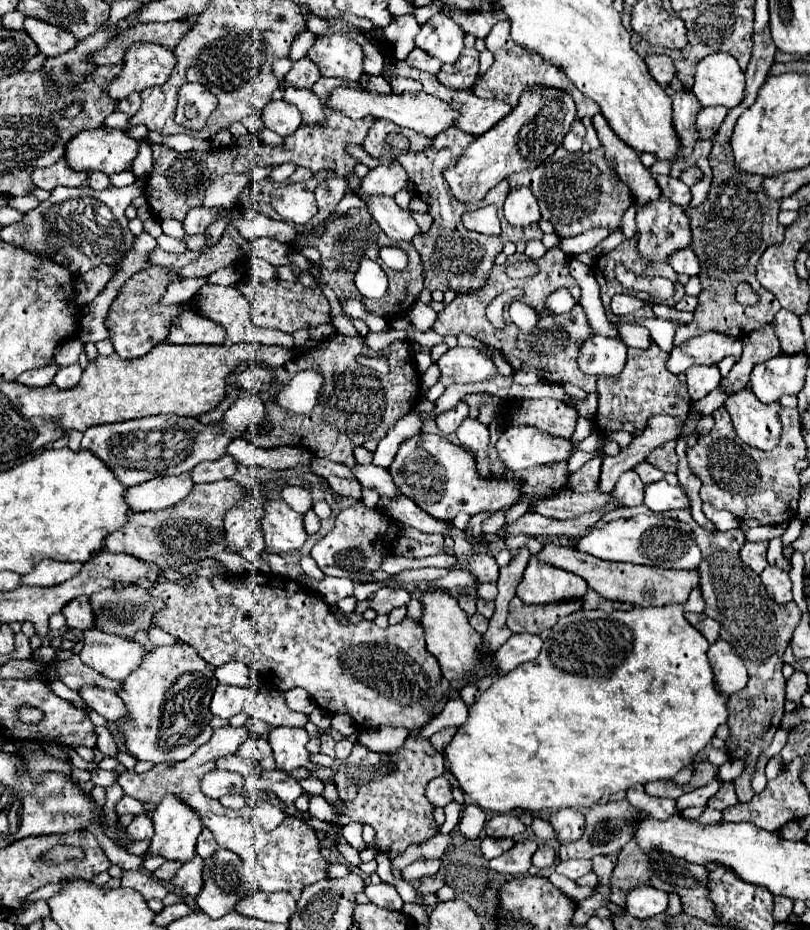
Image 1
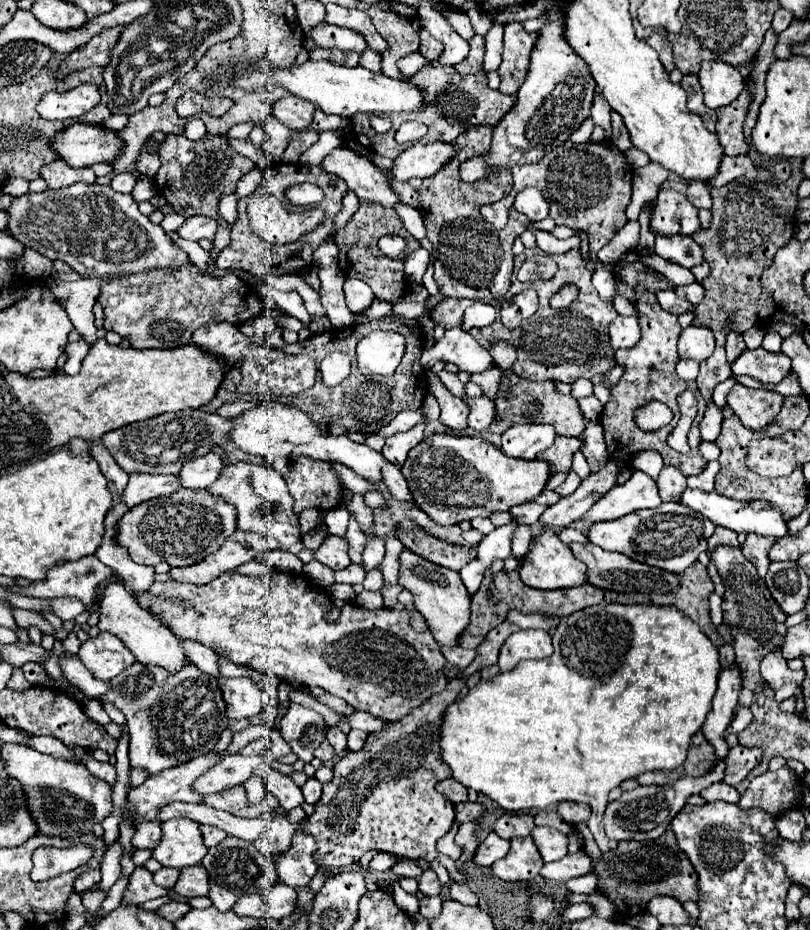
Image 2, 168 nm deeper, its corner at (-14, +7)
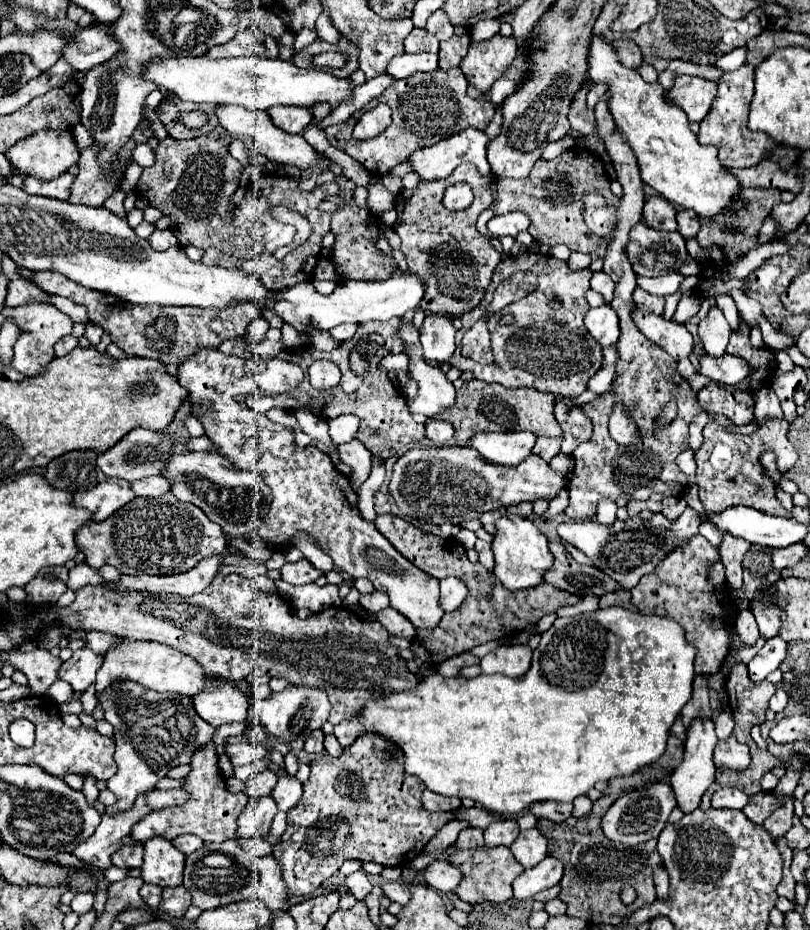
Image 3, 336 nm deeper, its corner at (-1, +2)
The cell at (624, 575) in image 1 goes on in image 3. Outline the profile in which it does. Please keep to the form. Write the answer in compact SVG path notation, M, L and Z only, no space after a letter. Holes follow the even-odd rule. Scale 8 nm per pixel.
M550 541L550 553L554 555L554 565L544 573L546 583L578 597L586 593L602 597L608 591L620 589L620 585L604 571L576 563L560 541Z

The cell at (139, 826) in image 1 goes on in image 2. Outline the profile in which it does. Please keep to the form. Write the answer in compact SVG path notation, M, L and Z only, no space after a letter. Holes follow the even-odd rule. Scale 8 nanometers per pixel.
M153 820L151 824L139 824L133 836L133 846L135 848L155 848L161 840L161 822Z

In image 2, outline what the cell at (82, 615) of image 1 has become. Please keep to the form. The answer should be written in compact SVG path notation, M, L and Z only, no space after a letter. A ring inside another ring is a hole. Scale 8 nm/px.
M121 582L105 586L105 594L99 600L99 624L97 626L99 626L99 630L111 632L119 640L123 640L123 644L135 654L137 662L141 662L141 664L159 664L171 672L177 672L179 668L183 668L183 664L187 664L187 658L185 658L175 634L169 632L159 620L155 620L155 616L151 612L139 608L133 594L127 592Z

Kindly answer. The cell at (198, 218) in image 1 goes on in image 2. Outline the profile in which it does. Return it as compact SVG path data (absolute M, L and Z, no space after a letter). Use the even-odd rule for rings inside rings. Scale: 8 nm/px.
M193 216L193 218L187 218L185 224L177 230L177 234L185 240L213 240L217 232L217 222L211 220L209 216Z

